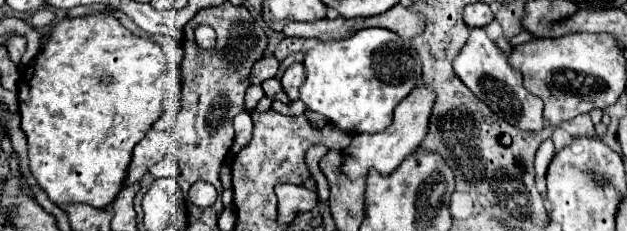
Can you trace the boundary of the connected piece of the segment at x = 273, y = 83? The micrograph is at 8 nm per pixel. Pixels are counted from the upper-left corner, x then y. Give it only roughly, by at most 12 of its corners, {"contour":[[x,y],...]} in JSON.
{"contour":[[277,78],[265,80],[263,86],[265,96],[269,100],[289,104],[281,84]]}

